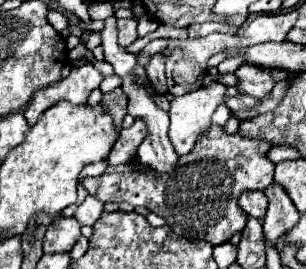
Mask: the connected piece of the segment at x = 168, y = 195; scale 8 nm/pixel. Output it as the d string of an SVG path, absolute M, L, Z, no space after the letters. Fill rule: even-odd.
M213 124L189 154L179 156L181 158L179 170L173 170L169 174L157 174L147 164L119 164L119 166L107 166L107 170L97 178L83 178L81 184L91 196L95 196L101 202L129 202L133 206L145 206L147 210L163 216L165 222L179 236L183 236L187 240L205 240L205 242L211 242L213 246L217 246L217 244L227 242L231 236L239 234L247 224L249 216L245 214L245 218L243 218L243 210L237 204L241 192L255 190L255 188L265 190L273 182L273 162L267 160L267 156L265 156L269 148L271 148L271 144L268 142L249 140L249 138L243 138L241 134L229 136L221 126Z

